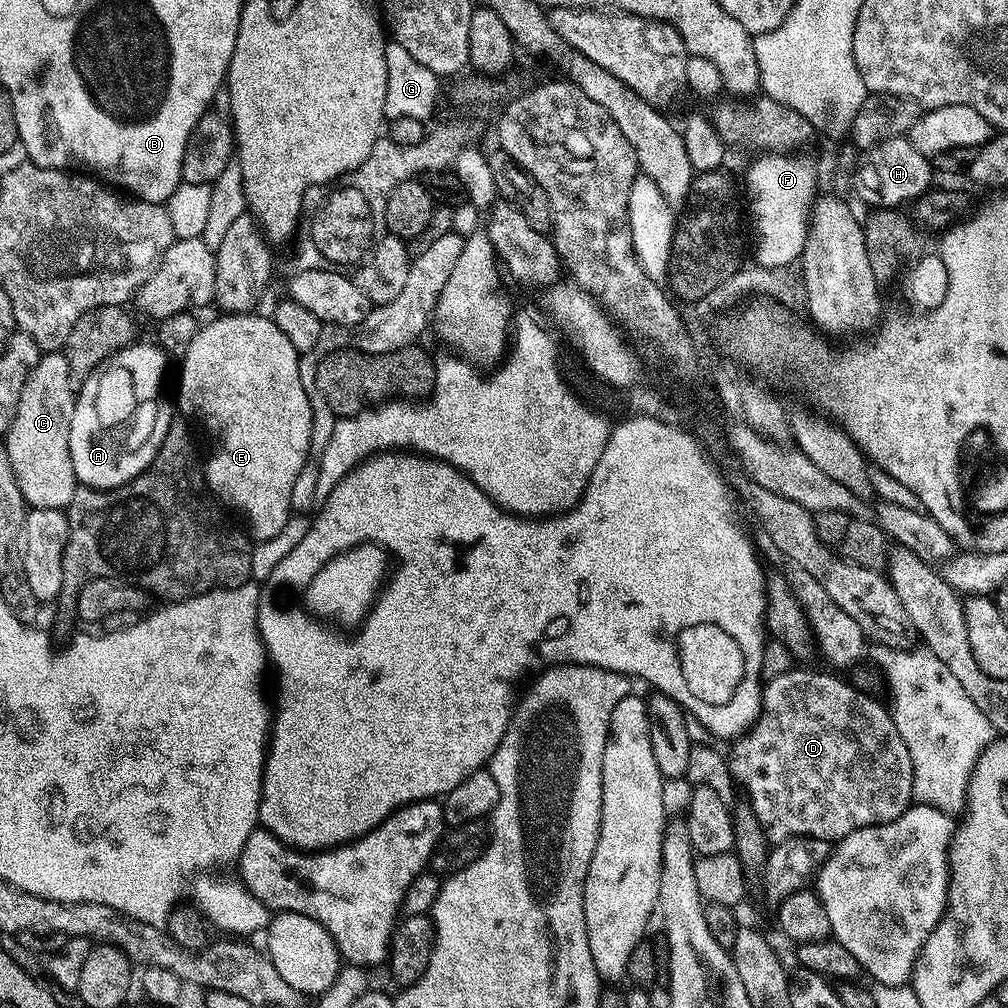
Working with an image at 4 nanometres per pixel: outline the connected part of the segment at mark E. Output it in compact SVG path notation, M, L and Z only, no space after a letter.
M255 311L220 314L217 320L199 325L179 361L180 385L176 388L175 403L178 408L180 403L185 417L201 420L205 430L216 439L212 457L209 460L207 457L203 465L207 491L221 505L237 508L248 519L247 531L251 539L259 542L274 538L274 534L286 526L292 512L290 490L310 450L311 406L299 377L301 353L297 352L271 315L256 315Z

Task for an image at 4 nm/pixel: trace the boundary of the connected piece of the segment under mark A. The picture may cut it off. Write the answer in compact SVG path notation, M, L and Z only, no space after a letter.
M133 342L131 344L126 345L124 348L119 348L117 352L113 356L107 356L106 359L101 362L100 365L97 366L95 370L86 377L83 384L79 385L78 391L76 392L76 405L74 406L74 418L70 418L70 462L74 462L74 474L76 475L77 481L83 487L86 488L121 488L123 484L129 484L133 478L135 478L138 474L142 474L146 469L150 466L150 462L155 458L158 454L158 450L162 446L162 442L166 438L166 434L168 433L168 428L171 426L172 421L174 419L174 413L172 413L173 405L170 403L168 405L168 400L164 397L164 371L168 368L168 362L170 362L170 356L166 353L163 348L159 346L156 342L151 342L151 344L140 344L141 342Z

